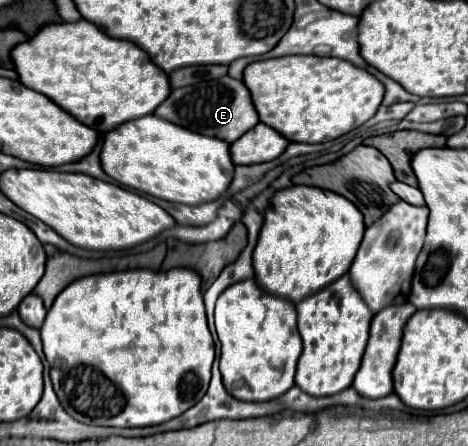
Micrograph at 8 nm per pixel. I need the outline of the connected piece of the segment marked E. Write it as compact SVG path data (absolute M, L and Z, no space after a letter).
M222 76L216 80L198 82L184 88L174 88L170 96L154 110L154 114L162 120L168 120L172 124L184 126L192 132L220 138L228 144L238 140L244 132L254 128L258 124L256 110L252 106L252 98L244 82L234 80L230 76Z

